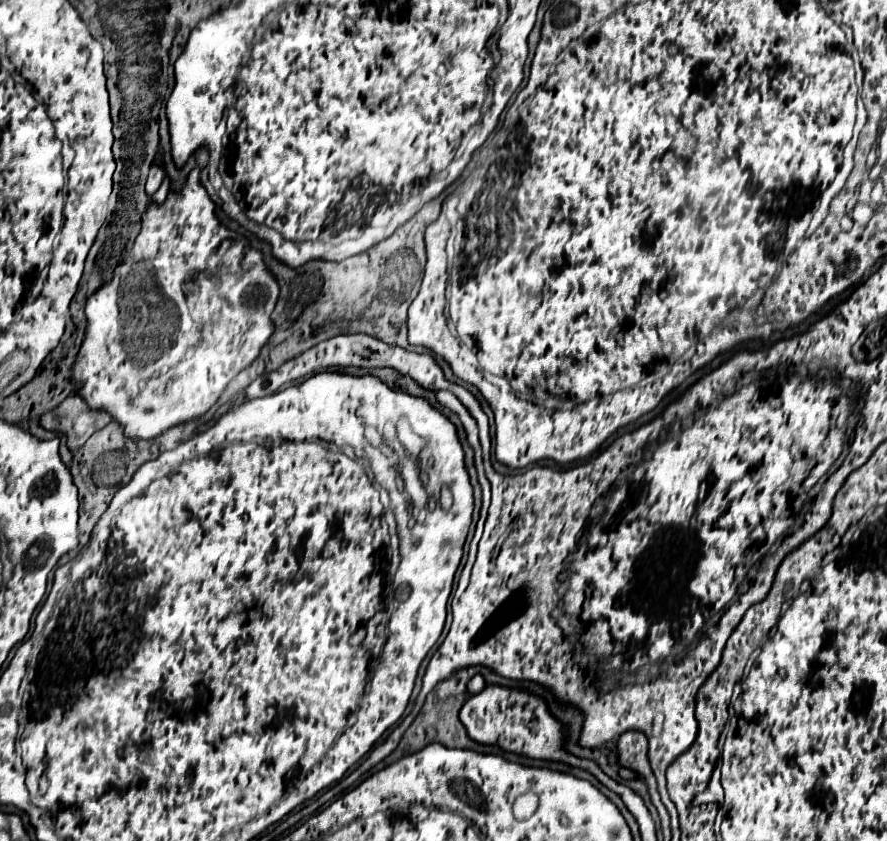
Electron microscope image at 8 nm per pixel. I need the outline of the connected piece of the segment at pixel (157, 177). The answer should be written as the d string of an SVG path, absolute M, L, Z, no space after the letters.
M153 163L145 184L145 190L149 196L153 195L159 189L163 178L163 170L156 163Z

